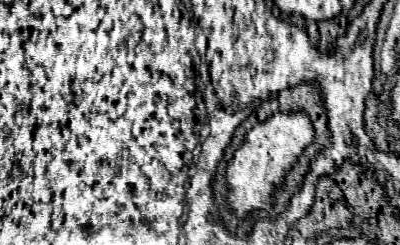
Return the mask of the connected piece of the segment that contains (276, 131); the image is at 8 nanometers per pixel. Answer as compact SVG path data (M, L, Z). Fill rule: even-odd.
M275 114L267 122L255 126L227 166L227 182L231 188L229 204L233 212L237 216L247 216L251 210L269 208L273 188L283 180L303 148L313 142L313 136L311 120L305 114Z

